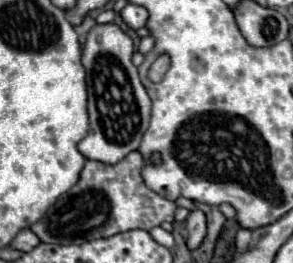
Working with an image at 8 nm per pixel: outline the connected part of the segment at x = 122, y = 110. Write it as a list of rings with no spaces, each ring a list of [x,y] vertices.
[[[96,24],[86,38],[82,48],[82,66],[86,68],[88,84],[88,118],[90,132],[78,144],[84,158],[116,164],[130,152],[138,150],[142,134],[150,122],[150,98],[144,90],[138,70],[132,64],[134,44],[128,34],[124,34],[114,24]]]

